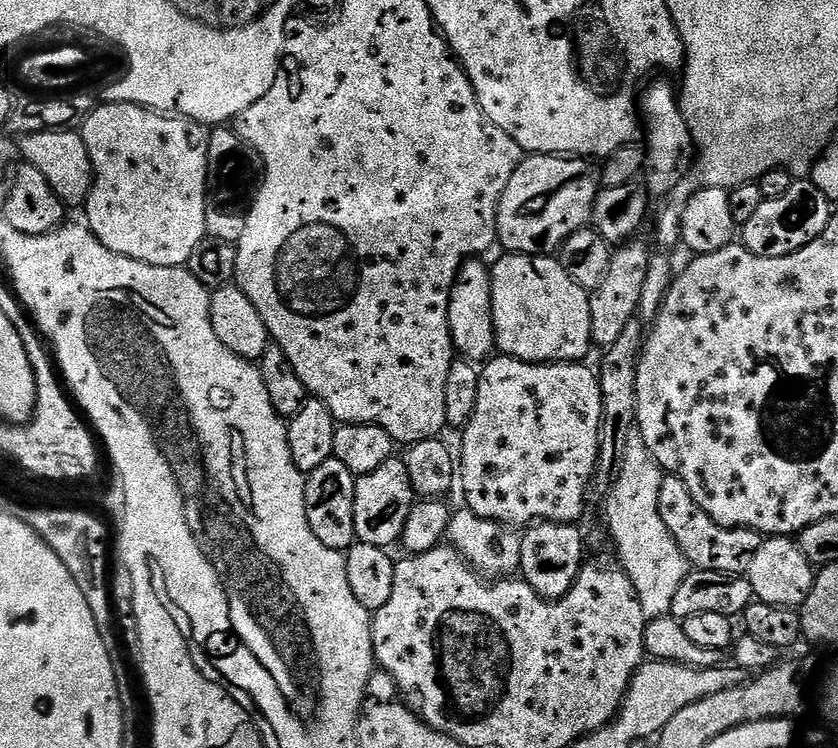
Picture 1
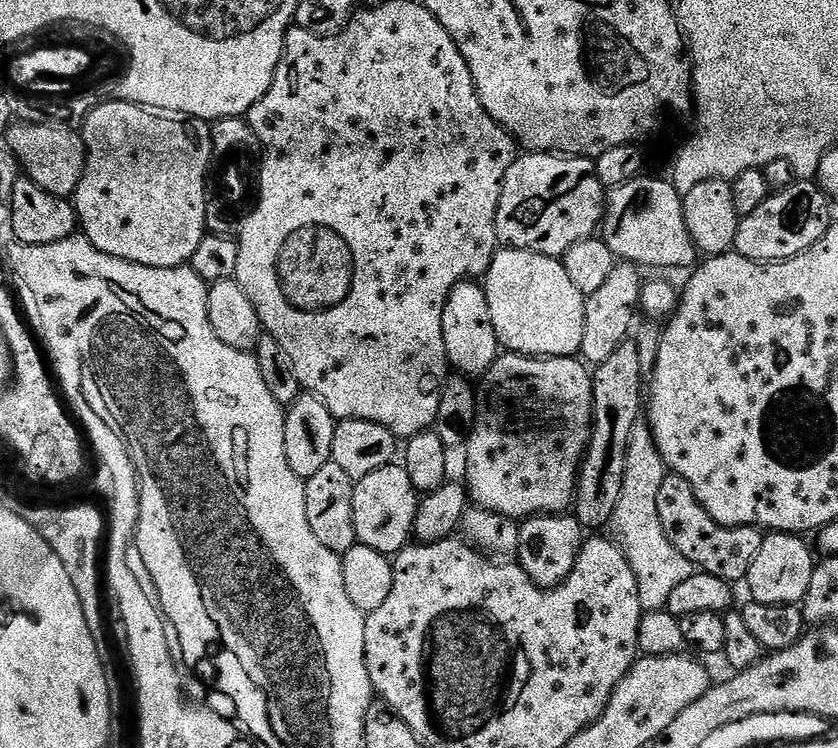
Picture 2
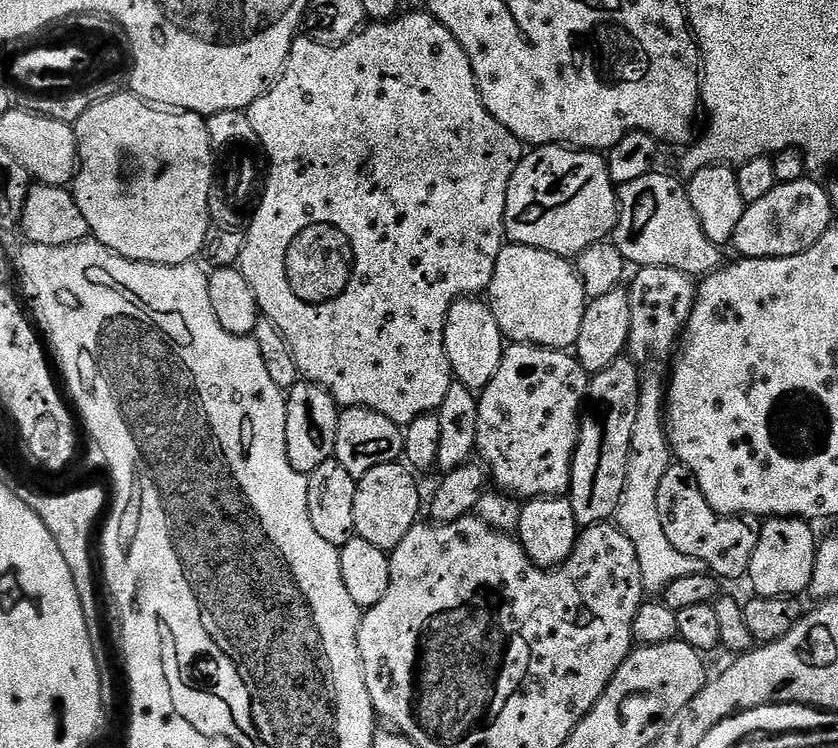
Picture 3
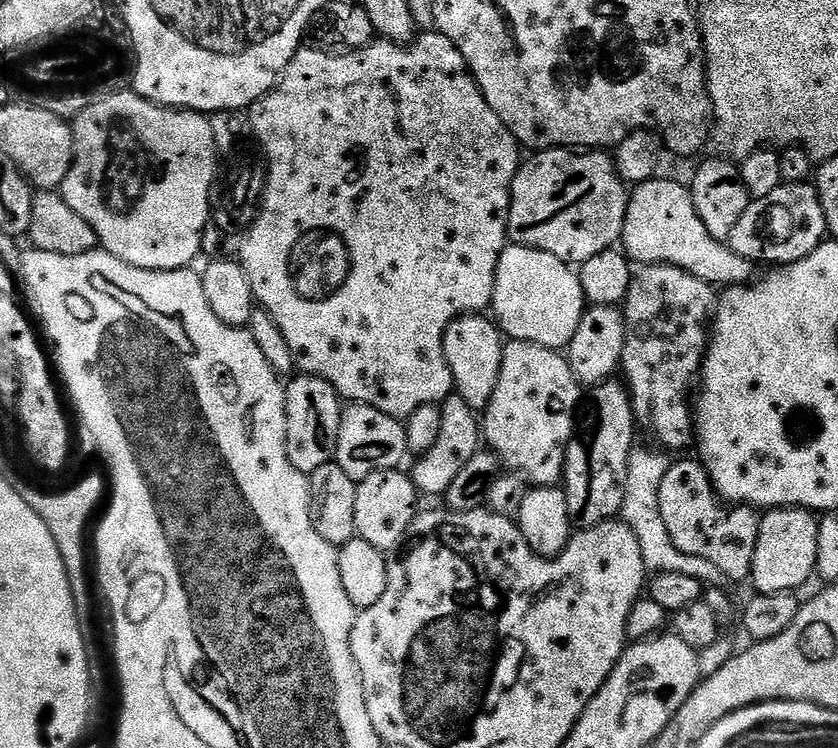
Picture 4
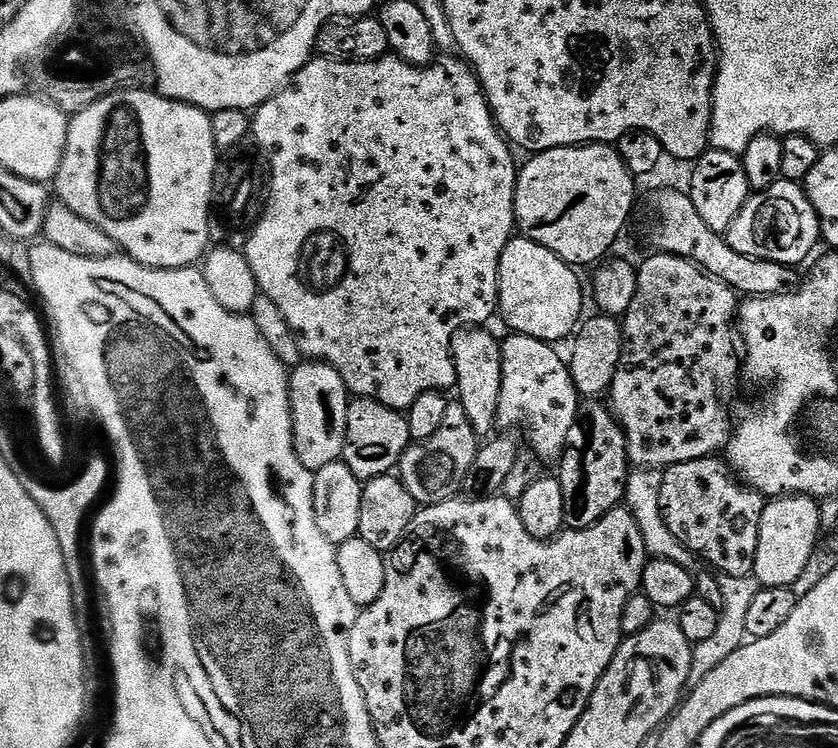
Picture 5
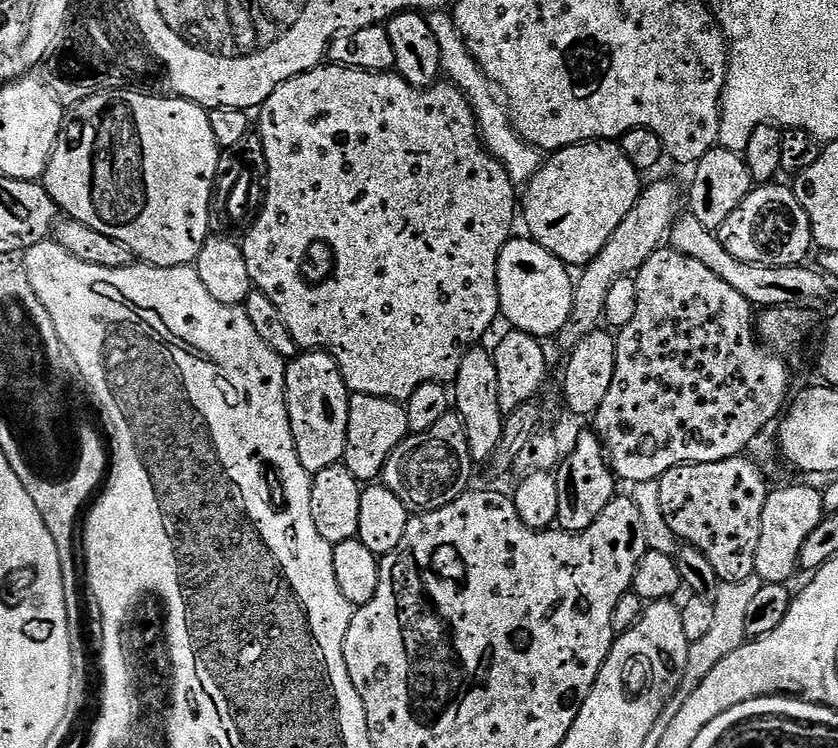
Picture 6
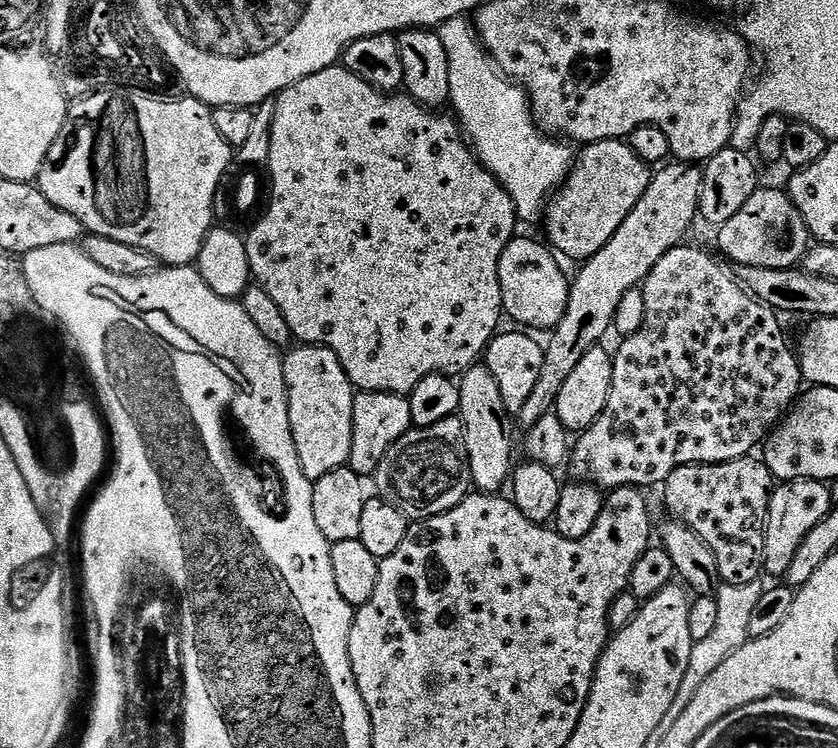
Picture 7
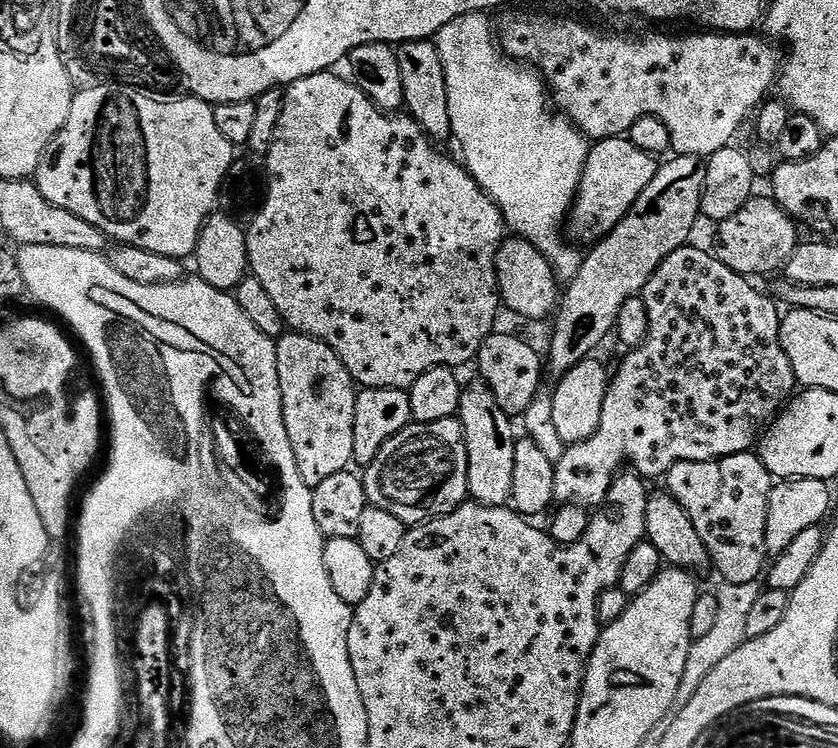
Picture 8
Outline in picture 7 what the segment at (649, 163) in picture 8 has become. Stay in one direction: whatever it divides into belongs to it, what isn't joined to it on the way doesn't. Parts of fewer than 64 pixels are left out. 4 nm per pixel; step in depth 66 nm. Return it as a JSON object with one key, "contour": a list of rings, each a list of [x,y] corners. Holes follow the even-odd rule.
{"contour":[[[623,139],[599,140],[583,145],[579,151],[568,179],[547,201],[542,217],[547,243],[561,257],[569,256],[575,262],[589,260],[614,238],[614,230],[618,230],[618,226],[626,222],[630,210],[638,206],[654,175],[650,165]]]}

